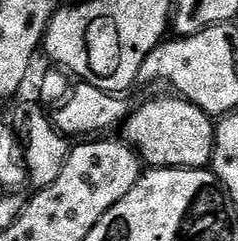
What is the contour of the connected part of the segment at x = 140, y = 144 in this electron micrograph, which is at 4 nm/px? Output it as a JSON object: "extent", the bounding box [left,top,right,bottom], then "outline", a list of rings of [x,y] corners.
{"extent":[123,95,215,168],"outline":[[[177,95],[153,99],[136,108],[123,125],[124,140],[154,168],[206,168],[215,149],[215,123],[211,115]]]}

